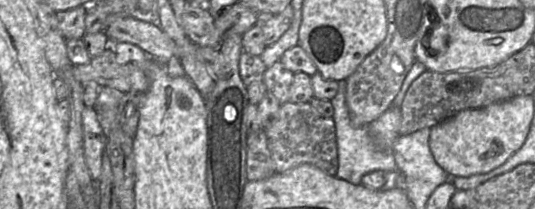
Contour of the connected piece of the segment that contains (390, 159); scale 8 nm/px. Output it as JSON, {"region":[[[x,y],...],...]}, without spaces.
{"region":[[[346,80],[338,81],[338,92],[331,100],[334,107],[333,119],[336,126],[336,139],[338,149],[338,171],[337,178],[352,184],[362,184],[362,177],[372,171],[382,170],[385,172],[396,171],[393,149],[377,149],[368,133],[367,126],[355,127],[352,124],[349,110],[346,104]]]}

